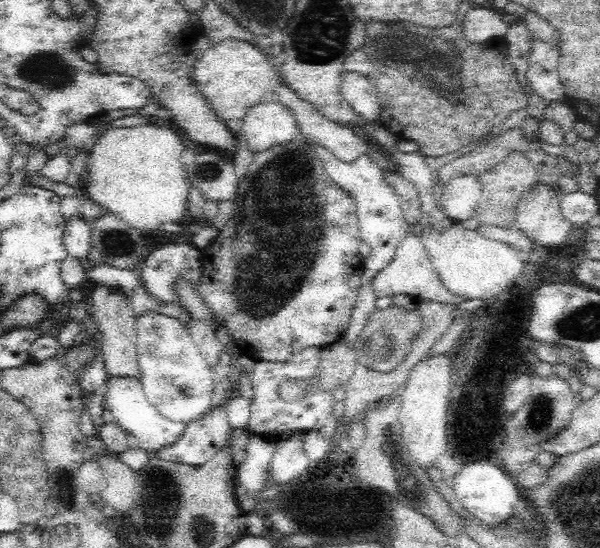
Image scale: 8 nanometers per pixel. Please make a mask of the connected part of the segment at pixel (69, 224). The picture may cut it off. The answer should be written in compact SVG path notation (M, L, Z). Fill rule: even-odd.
M75 214L67 220L63 238L67 254L80 262L88 261L92 230L92 224L87 223L80 214Z

